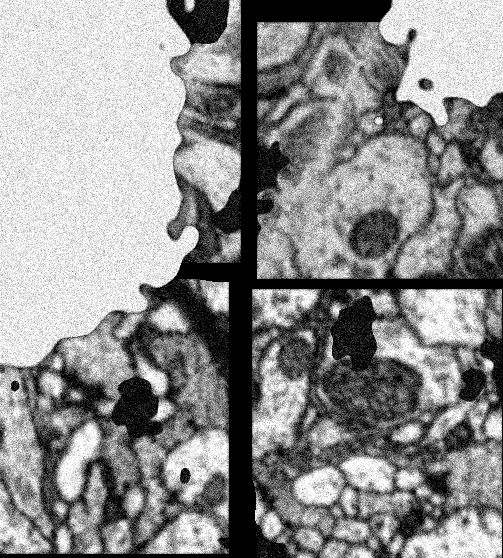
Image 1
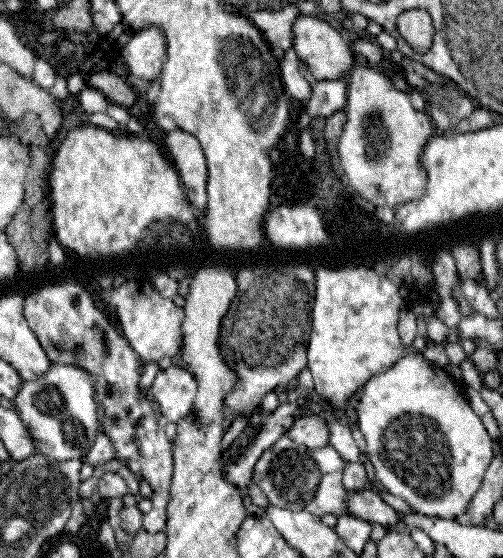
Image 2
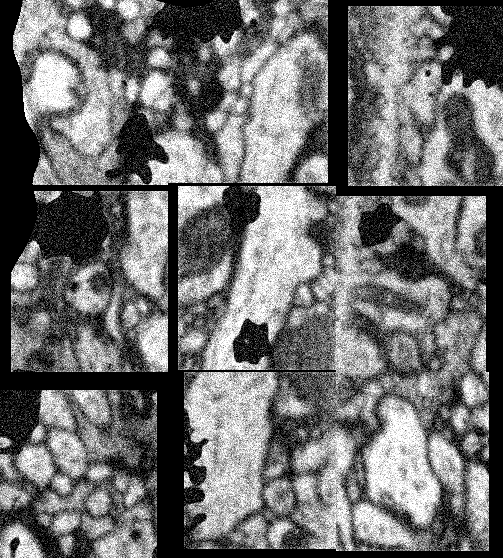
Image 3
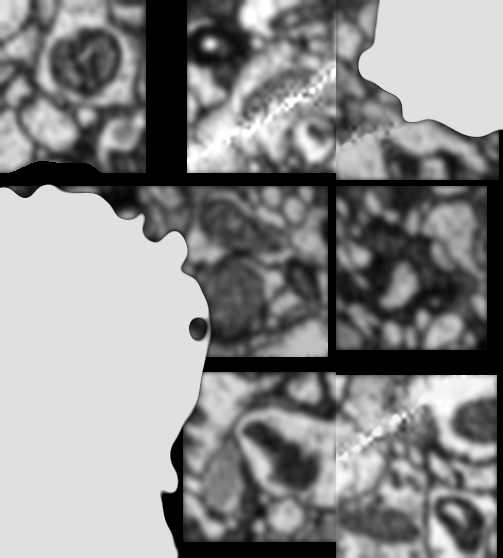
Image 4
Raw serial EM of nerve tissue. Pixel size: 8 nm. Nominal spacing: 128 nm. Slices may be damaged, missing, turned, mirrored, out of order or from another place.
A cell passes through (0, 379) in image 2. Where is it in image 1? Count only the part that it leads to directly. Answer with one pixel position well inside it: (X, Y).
(320, 487)

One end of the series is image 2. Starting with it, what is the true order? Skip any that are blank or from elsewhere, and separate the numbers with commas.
2, 3, 4, 1

